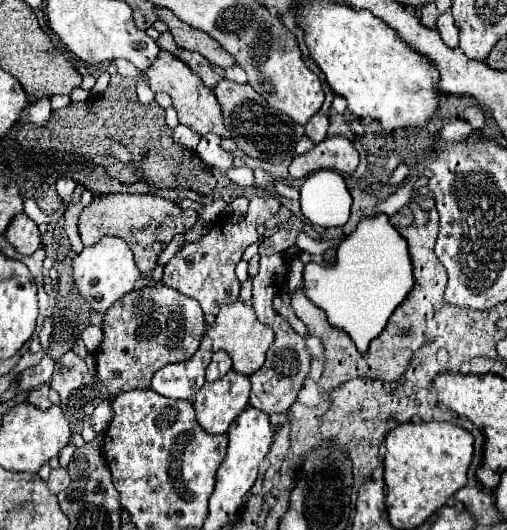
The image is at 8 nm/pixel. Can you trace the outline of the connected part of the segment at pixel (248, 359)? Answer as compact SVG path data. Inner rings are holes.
M236 301L232 305L224 305L220 309L220 313L216 315L214 327L212 329L208 327L206 335L212 339L214 351L224 349L232 357L232 361L234 361L232 369L238 371L238 373L244 373L244 375L252 375L256 369L260 369L264 365L266 351L268 351L268 347L272 345L272 339L274 339L272 329L262 325L256 319L254 309L250 305L246 305L244 301Z

